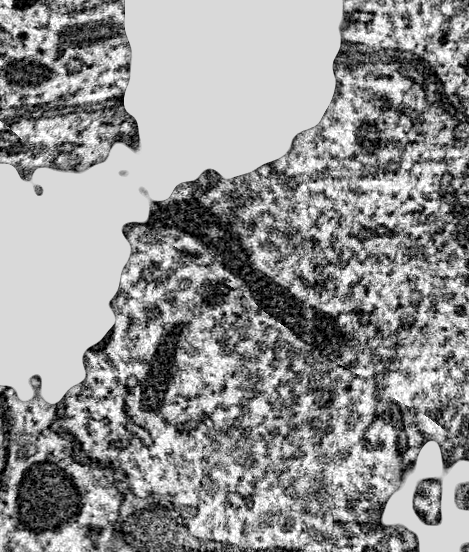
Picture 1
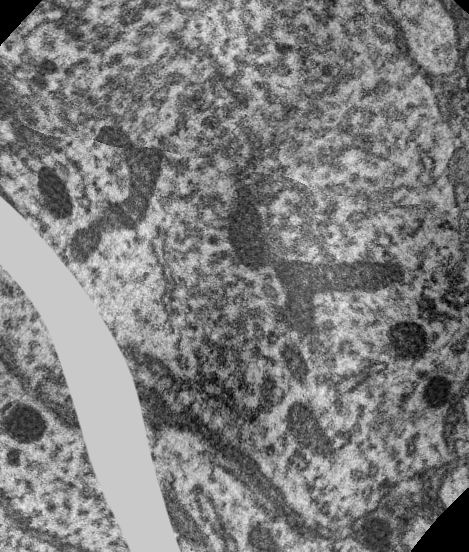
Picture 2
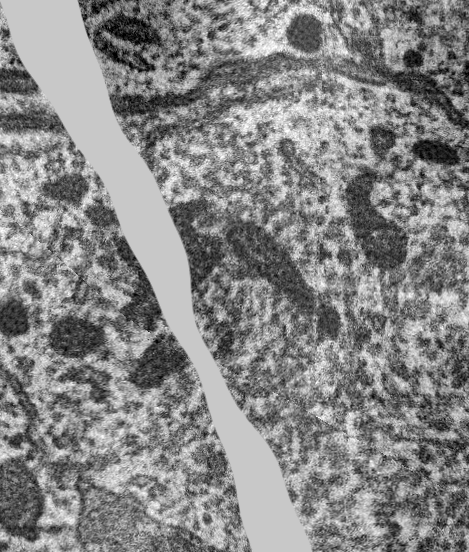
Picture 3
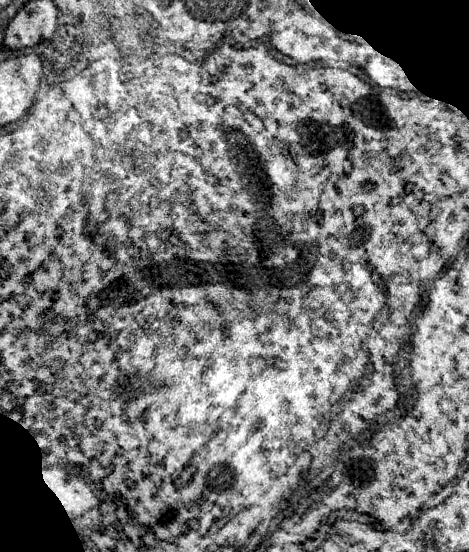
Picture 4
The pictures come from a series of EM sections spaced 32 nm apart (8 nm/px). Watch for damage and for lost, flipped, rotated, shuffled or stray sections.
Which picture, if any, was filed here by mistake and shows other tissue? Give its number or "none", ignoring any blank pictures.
none

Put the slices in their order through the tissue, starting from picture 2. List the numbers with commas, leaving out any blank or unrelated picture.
2, 3, 4, 1

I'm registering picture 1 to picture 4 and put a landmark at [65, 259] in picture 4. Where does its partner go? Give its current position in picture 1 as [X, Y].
[359, 428]

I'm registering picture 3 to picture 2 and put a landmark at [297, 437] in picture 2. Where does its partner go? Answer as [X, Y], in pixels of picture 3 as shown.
[68, 178]

